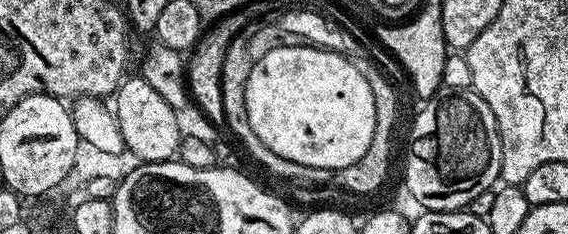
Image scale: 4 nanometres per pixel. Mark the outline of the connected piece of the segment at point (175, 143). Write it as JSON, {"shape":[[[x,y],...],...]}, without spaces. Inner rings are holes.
{"shape":[[[125,78],[114,92],[114,114],[122,129],[124,150],[140,163],[167,163],[177,158],[180,150],[181,116],[162,99],[144,78]]]}

